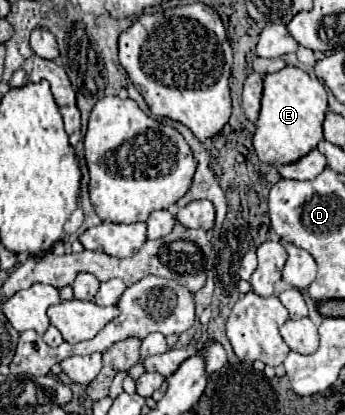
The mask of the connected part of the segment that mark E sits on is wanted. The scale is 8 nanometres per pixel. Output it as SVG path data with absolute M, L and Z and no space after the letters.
M286 66L276 74L266 74L262 110L252 138L258 160L272 166L286 166L310 154L324 140L322 124L326 108L328 96L324 84L320 84L316 78L310 78L304 70Z

